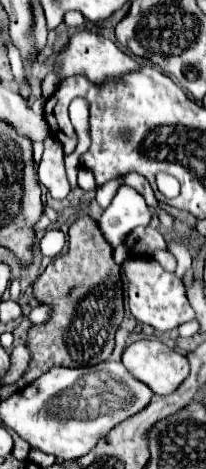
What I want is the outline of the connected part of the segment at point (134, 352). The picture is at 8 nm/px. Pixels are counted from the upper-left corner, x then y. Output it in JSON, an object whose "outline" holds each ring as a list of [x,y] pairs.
{"outline":[[[139,340],[139,342],[131,344],[123,352],[123,364],[139,382],[147,384],[153,390],[153,394],[157,394],[157,396],[173,394],[181,386],[181,382],[189,376],[187,358],[183,354],[177,354],[175,350],[171,350],[169,346],[165,346],[159,340]]]}

